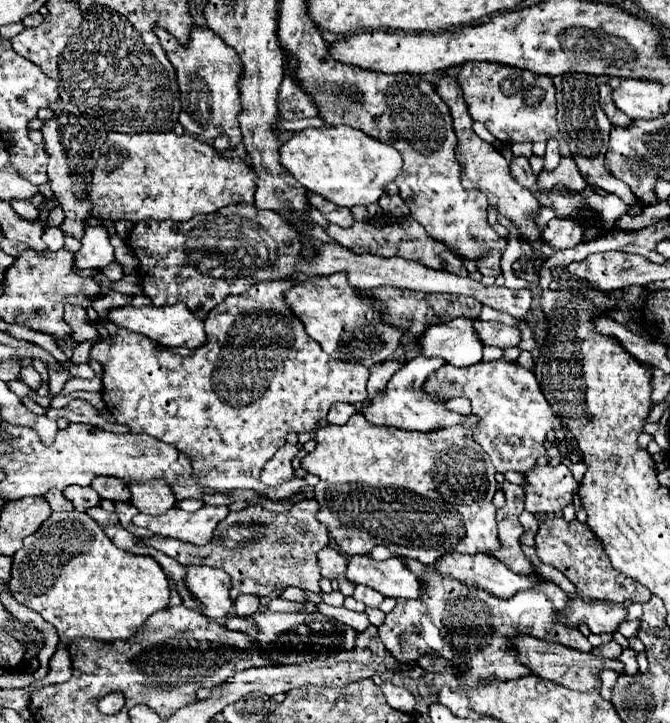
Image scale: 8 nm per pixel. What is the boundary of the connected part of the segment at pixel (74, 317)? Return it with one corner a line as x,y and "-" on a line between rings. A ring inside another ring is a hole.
66,305
64,319
66,319
66,323
70,325
70,329
72,329
72,339
74,339
76,343
98,339
98,329
96,329
96,325
90,321
90,317
88,317
88,313
86,313
84,307
80,307
80,305

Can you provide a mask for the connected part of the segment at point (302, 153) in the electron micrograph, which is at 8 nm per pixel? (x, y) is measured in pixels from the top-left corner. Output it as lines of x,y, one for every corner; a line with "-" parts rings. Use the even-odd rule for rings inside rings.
352,127
298,131
280,147
280,163
308,191
314,191
340,207
378,203
380,197
386,195
386,185
402,171
402,157
392,145

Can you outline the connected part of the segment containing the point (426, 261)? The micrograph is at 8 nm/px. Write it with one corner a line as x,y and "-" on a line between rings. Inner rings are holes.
382,215
370,221
362,221
362,223
354,223
350,229
342,229
338,225
330,225
326,229
326,233
340,243
342,247
354,251
354,253
372,253
372,255
380,255
380,257
404,257
404,259
412,259
420,265
426,265
430,269
442,269
442,271
452,271
452,273
460,273
460,267
464,267
464,261
458,259
456,253
452,253
448,247
442,247
438,241
432,241
432,237
428,237
428,233
424,231
424,227
414,221
412,217
390,217
390,215

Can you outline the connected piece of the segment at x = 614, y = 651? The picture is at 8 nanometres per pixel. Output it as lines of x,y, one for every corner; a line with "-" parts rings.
610,641
610,643
604,643
602,647
592,649
592,655
604,655
604,657
620,657
620,653
622,653
622,647
616,641

